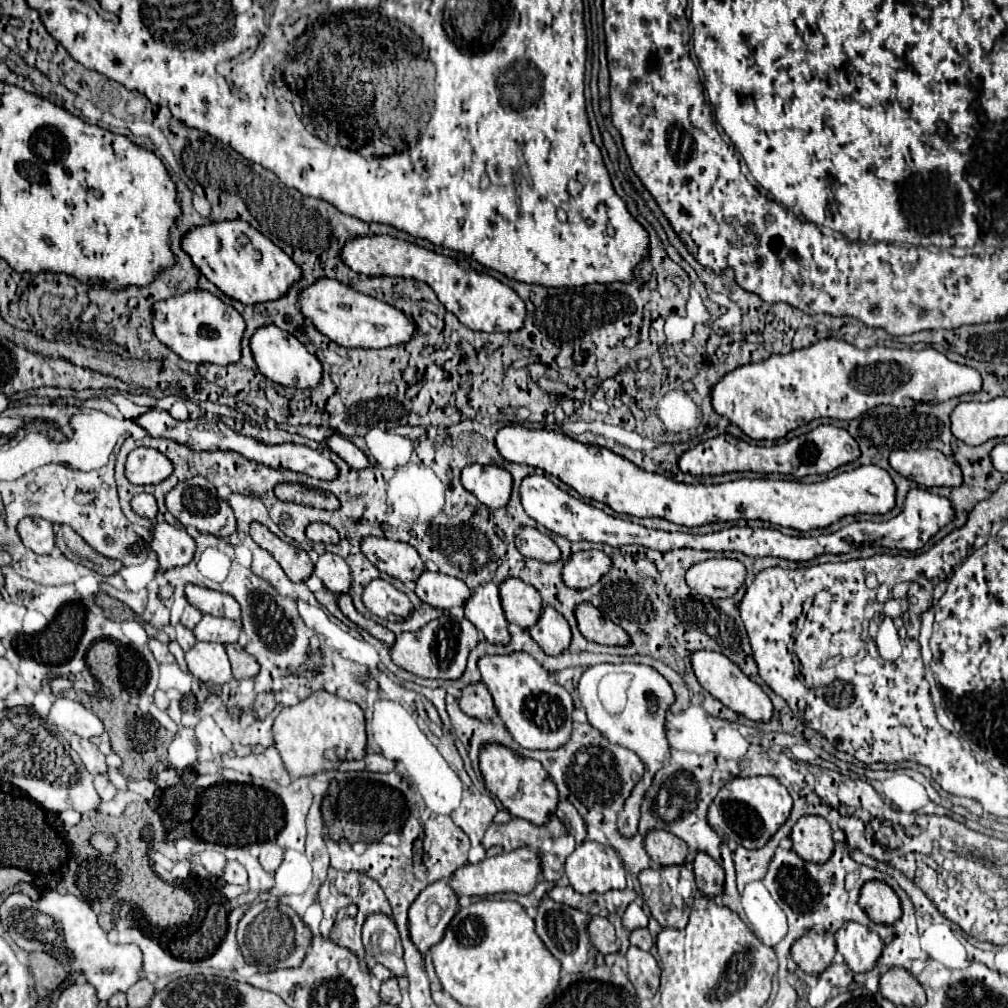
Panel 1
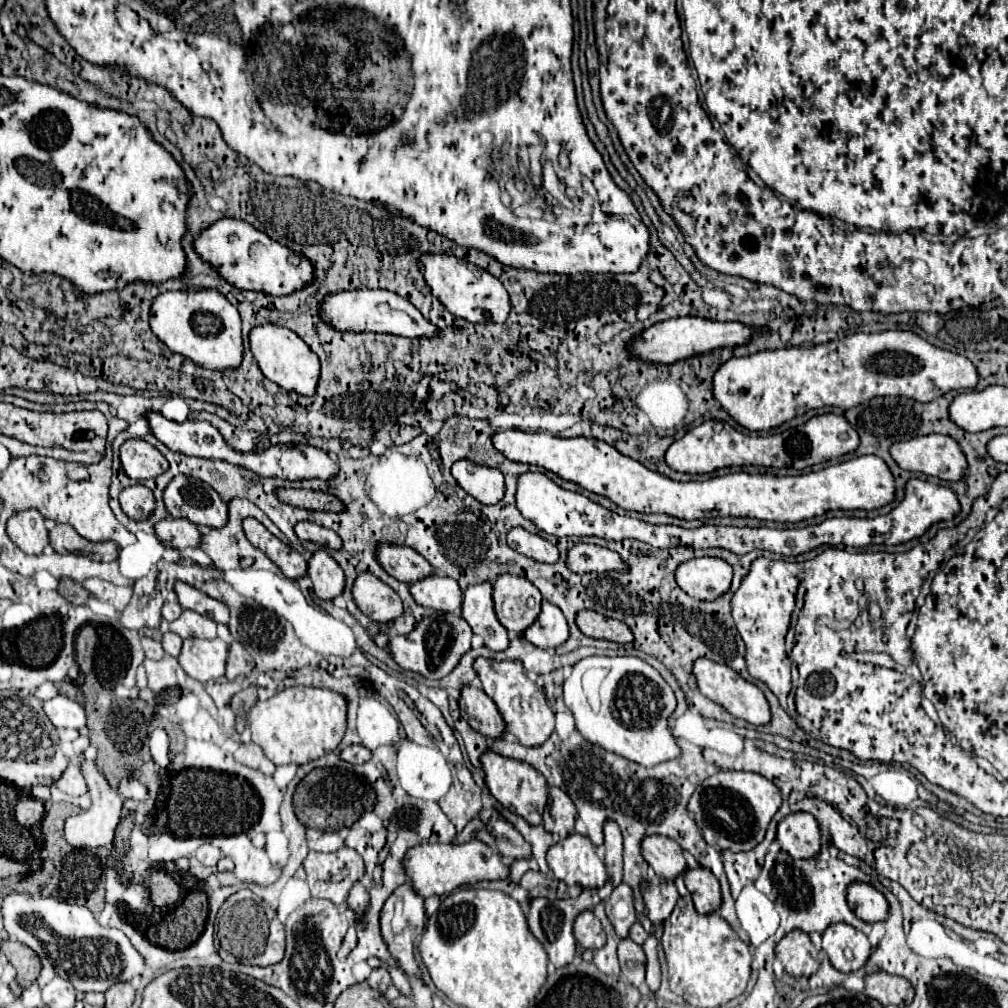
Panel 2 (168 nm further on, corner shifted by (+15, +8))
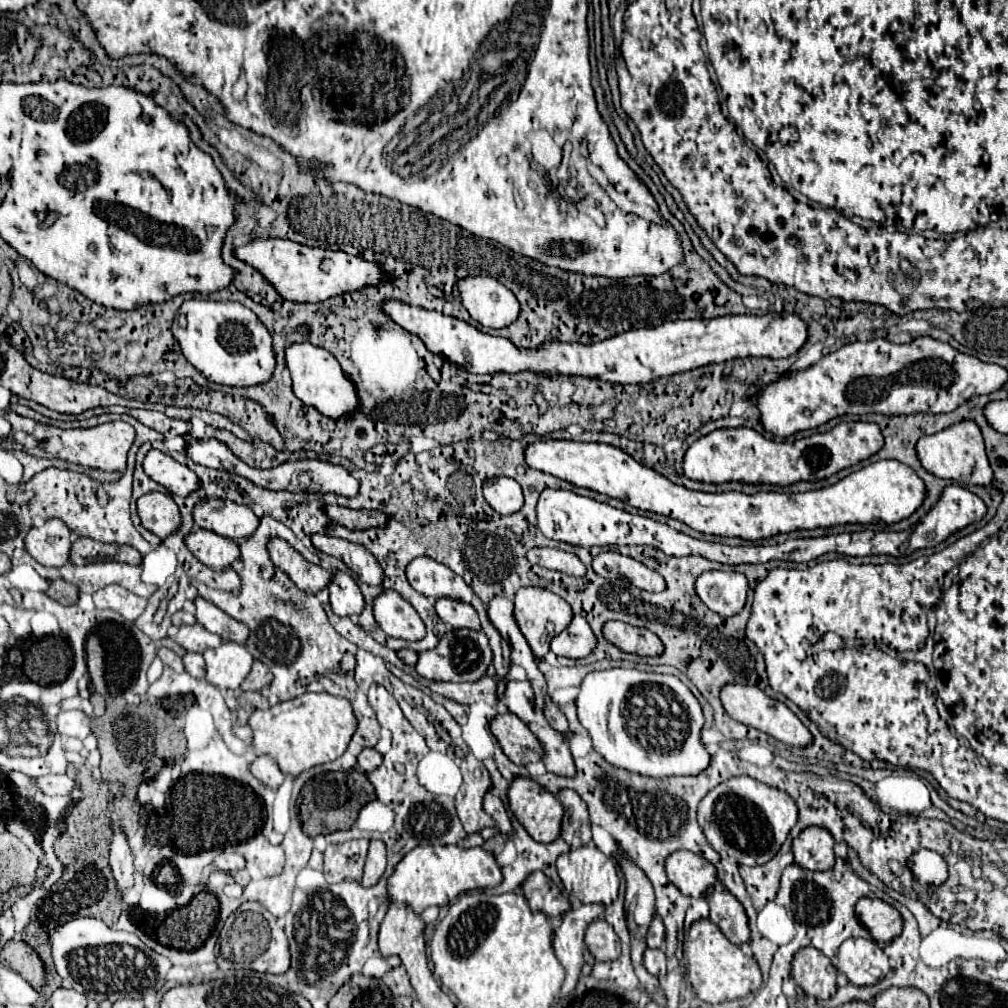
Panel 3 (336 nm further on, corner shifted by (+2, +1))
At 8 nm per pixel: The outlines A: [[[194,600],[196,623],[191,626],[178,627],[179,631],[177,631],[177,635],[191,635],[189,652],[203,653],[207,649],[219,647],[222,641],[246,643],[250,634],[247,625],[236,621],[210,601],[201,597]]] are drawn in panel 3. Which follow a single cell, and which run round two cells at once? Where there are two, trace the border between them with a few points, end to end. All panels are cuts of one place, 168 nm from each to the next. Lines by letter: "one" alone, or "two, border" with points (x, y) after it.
A: two, border (196, 623), (202, 624), (224, 640)

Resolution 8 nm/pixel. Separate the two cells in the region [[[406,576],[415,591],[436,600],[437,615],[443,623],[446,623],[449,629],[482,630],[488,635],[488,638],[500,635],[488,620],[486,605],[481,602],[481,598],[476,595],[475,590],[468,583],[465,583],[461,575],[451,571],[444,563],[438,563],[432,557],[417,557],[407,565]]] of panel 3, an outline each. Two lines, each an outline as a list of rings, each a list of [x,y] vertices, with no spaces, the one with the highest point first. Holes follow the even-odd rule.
[[[417,557],[407,565],[406,576],[411,587],[425,597],[433,600],[455,599],[474,607],[480,616],[482,631],[488,635],[488,638],[500,635],[488,620],[486,605],[481,602],[475,590],[465,583],[461,575],[451,571],[444,563],[438,563],[432,557]]]
[[[437,599],[435,608],[438,617],[452,630],[470,629],[471,631],[482,630],[482,622],[476,609],[468,605],[455,601],[455,599]]]

